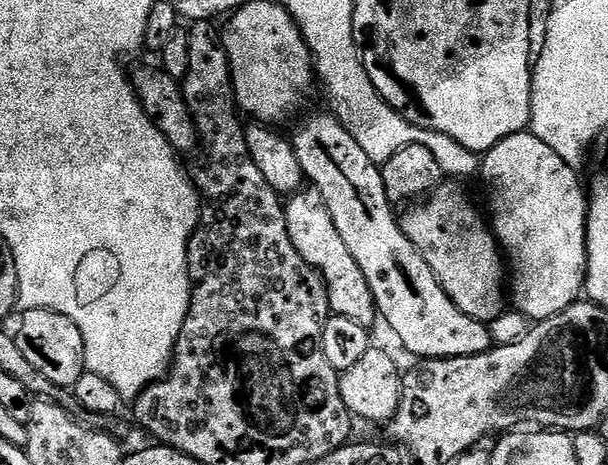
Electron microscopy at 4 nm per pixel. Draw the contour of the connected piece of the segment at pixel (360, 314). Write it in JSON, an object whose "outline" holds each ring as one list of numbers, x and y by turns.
{"outline":[[313,186,298,190,286,200,283,212,293,249,297,249,297,253,305,257,308,265,318,271,327,286,331,315,349,317,349,321,357,321,357,325,374,328,377,312,369,281,365,281,365,273,361,273,357,261,353,261,349,254,345,241,341,241,341,233,337,233,337,225,333,225,333,217,329,217,329,209,325,209,321,193,317,193]]}

